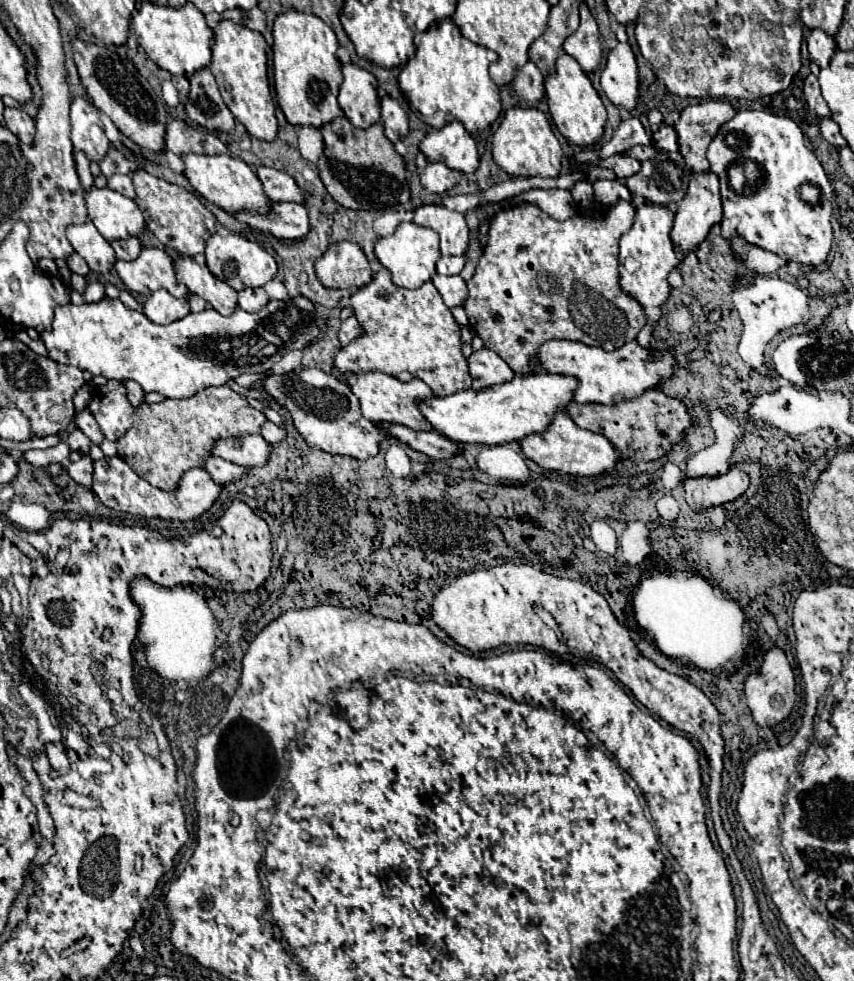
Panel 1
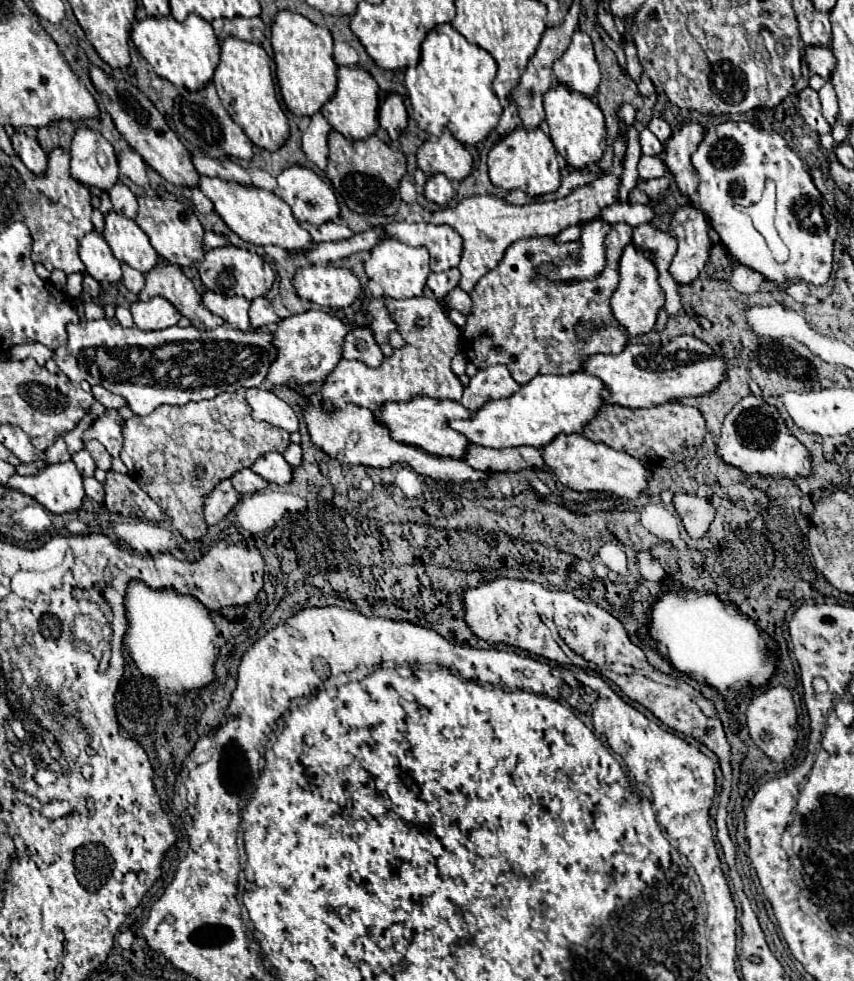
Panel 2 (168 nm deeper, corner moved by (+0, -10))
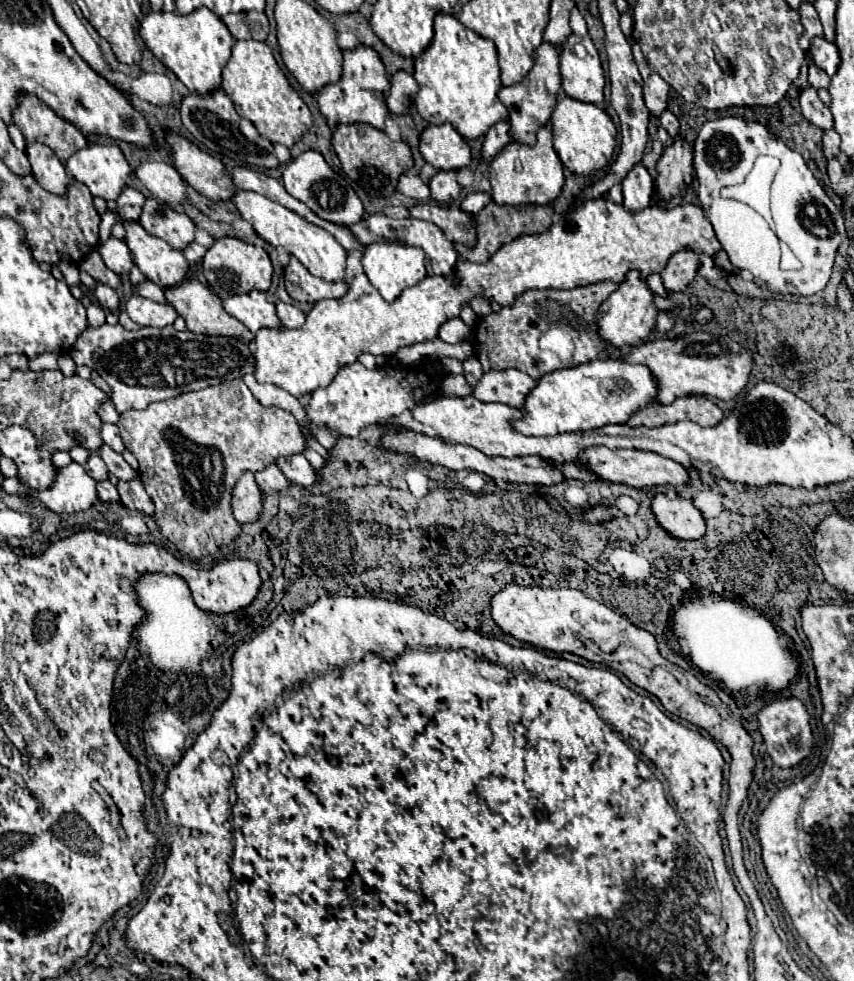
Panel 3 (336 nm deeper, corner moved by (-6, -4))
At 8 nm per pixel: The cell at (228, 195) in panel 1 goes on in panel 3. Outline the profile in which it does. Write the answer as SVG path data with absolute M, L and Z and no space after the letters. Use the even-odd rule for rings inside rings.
M238 191L234 195L234 203L244 221L248 221L264 241L274 247L282 247L286 253L294 255L314 277L320 277L328 283L346 279L346 249L328 231L304 221L304 217L288 211L280 203L252 191Z

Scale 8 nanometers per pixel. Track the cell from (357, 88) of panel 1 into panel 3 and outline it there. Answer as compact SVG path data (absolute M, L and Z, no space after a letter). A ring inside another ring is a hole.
M366 45L344 51L344 71L340 81L326 85L318 93L318 109L330 127L340 123L368 123L376 129L384 129L384 121L390 115L386 107L386 93L390 89L390 79L384 69L380 55Z

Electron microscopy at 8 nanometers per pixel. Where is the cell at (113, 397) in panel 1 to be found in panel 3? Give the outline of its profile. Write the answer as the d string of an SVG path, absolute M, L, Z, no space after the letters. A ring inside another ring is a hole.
M104 423L102 425L102 439L106 445L110 445L116 453L122 453L124 451L124 443L120 439L120 431L116 425L110 425L110 423Z

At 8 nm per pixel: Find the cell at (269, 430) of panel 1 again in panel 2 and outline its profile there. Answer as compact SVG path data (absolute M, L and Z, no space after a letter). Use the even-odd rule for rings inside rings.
M290 443L282 455L284 455L284 459L286 459L290 465L294 465L294 467L302 461L302 449L300 449L300 445L296 445L296 443Z

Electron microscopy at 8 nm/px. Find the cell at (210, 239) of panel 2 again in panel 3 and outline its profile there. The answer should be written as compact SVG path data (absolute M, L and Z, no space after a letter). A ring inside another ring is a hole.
M128 221L128 223L124 223L124 227L126 227L126 245L130 247L130 251L134 255L134 263L146 275L146 279L160 285L160 289L170 289L170 287L182 285L188 279L190 267L196 265L206 253L206 249L202 245L198 245L198 243L190 243L184 251L178 251L178 249L170 247L166 241L162 241L162 239L158 239L154 235L148 235L142 229L142 225L136 223L136 221Z

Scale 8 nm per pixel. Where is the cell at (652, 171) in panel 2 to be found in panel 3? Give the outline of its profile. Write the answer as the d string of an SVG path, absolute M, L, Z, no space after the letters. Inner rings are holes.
M634 165L622 179L622 207L630 213L638 213L652 203L654 181L644 165Z

